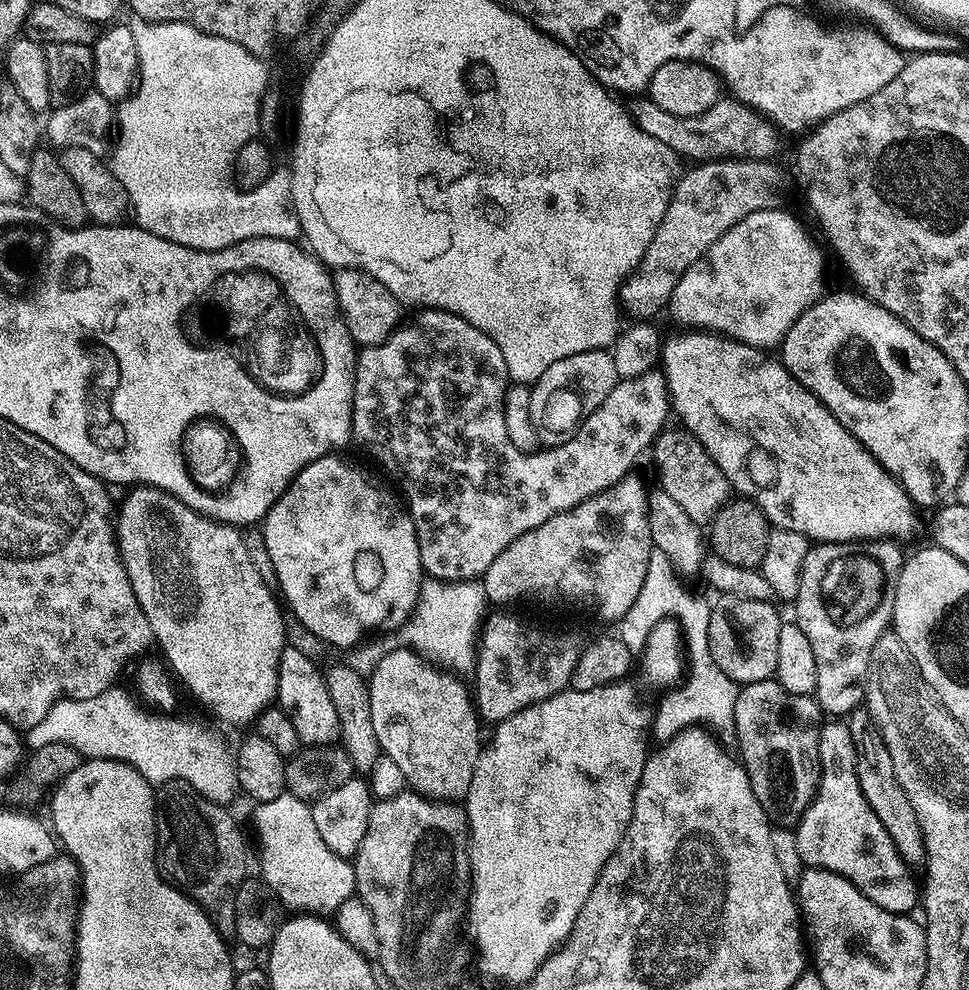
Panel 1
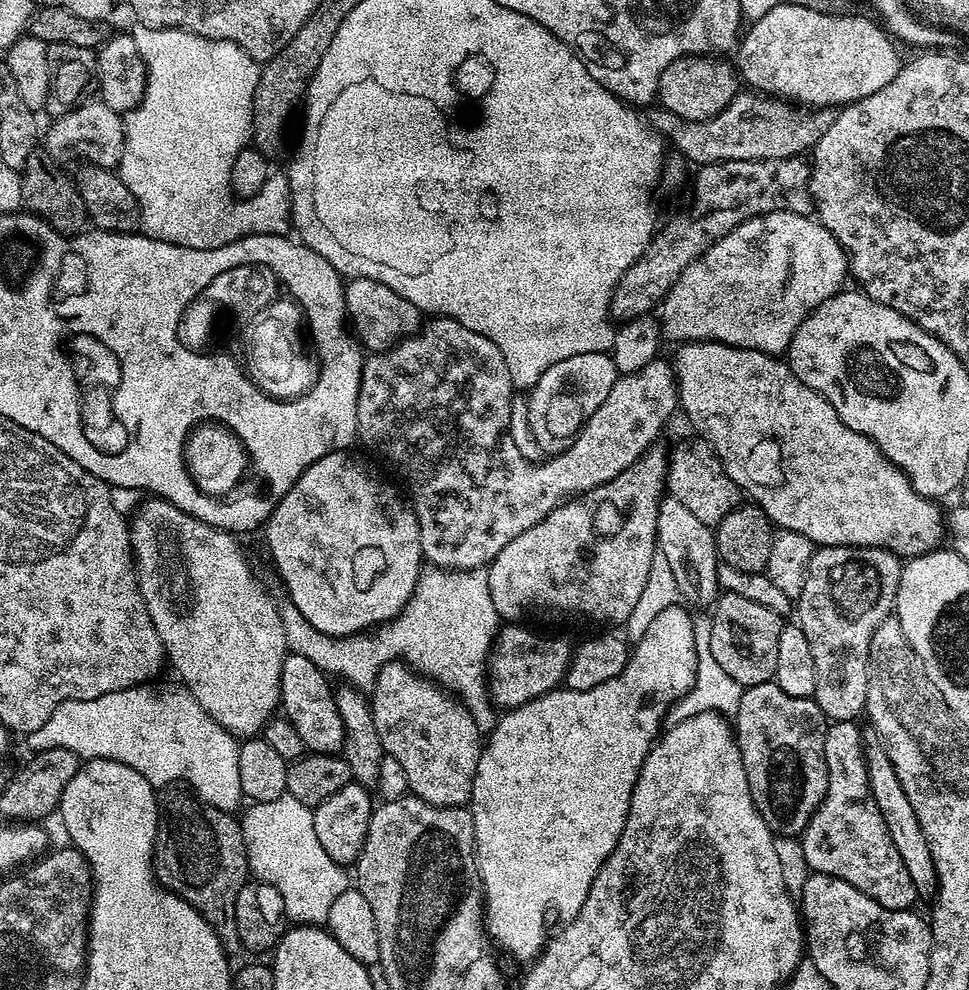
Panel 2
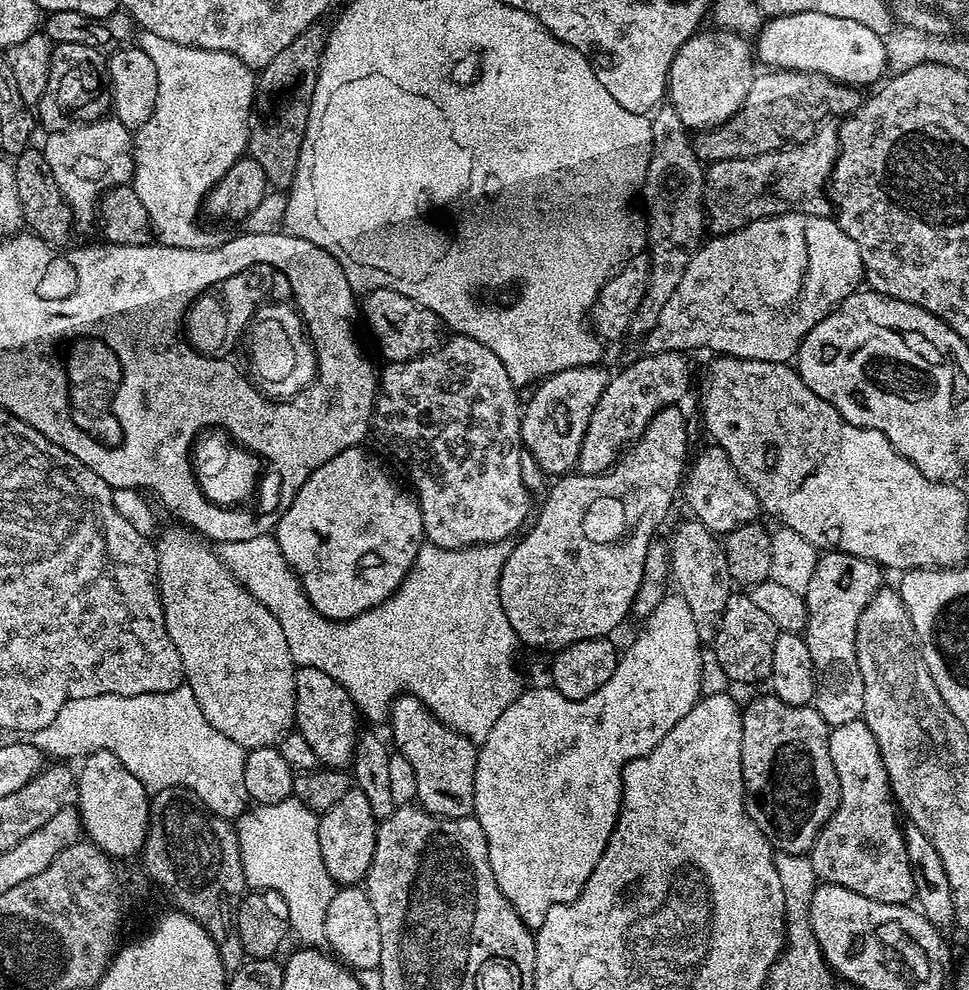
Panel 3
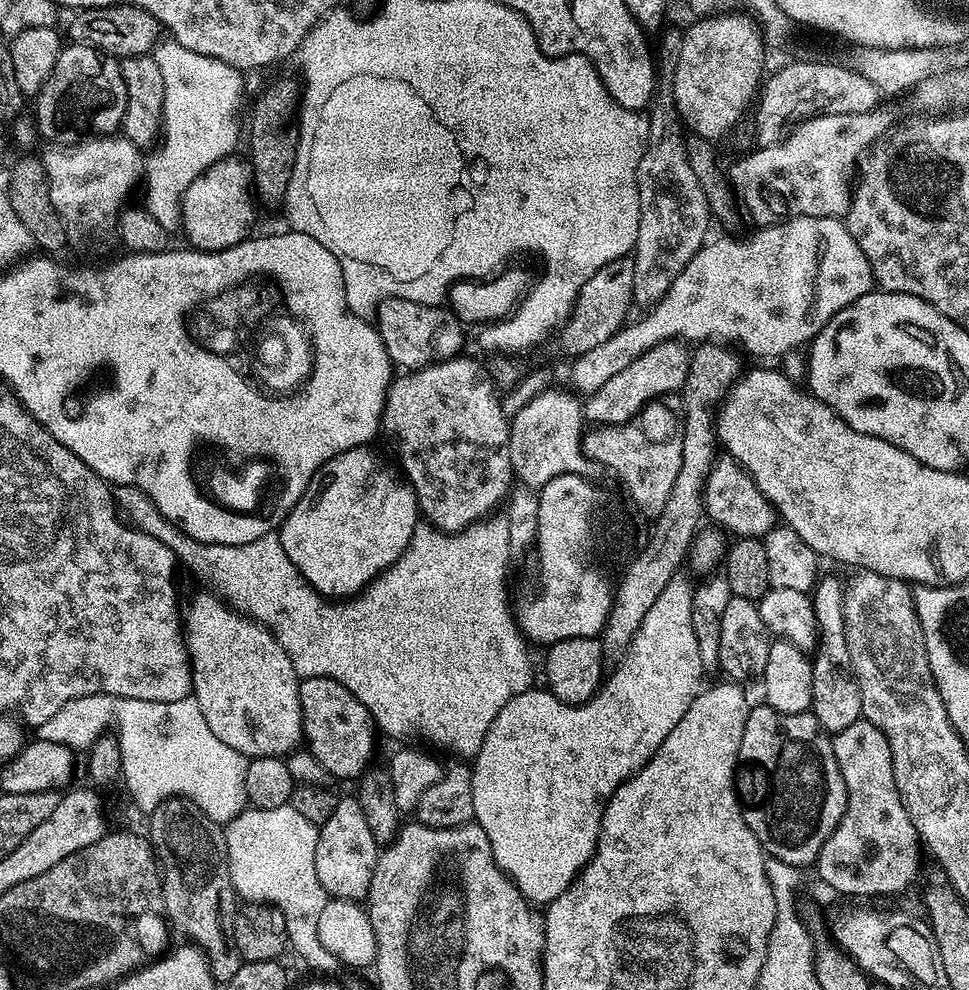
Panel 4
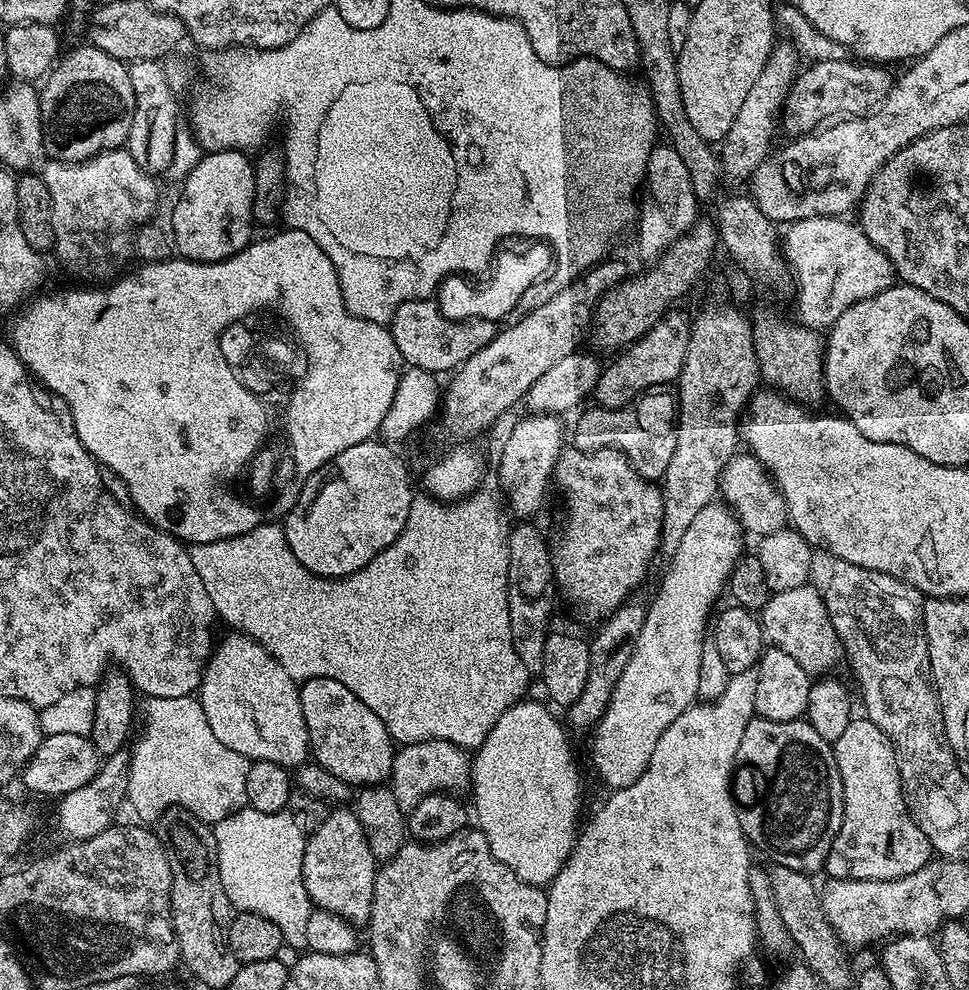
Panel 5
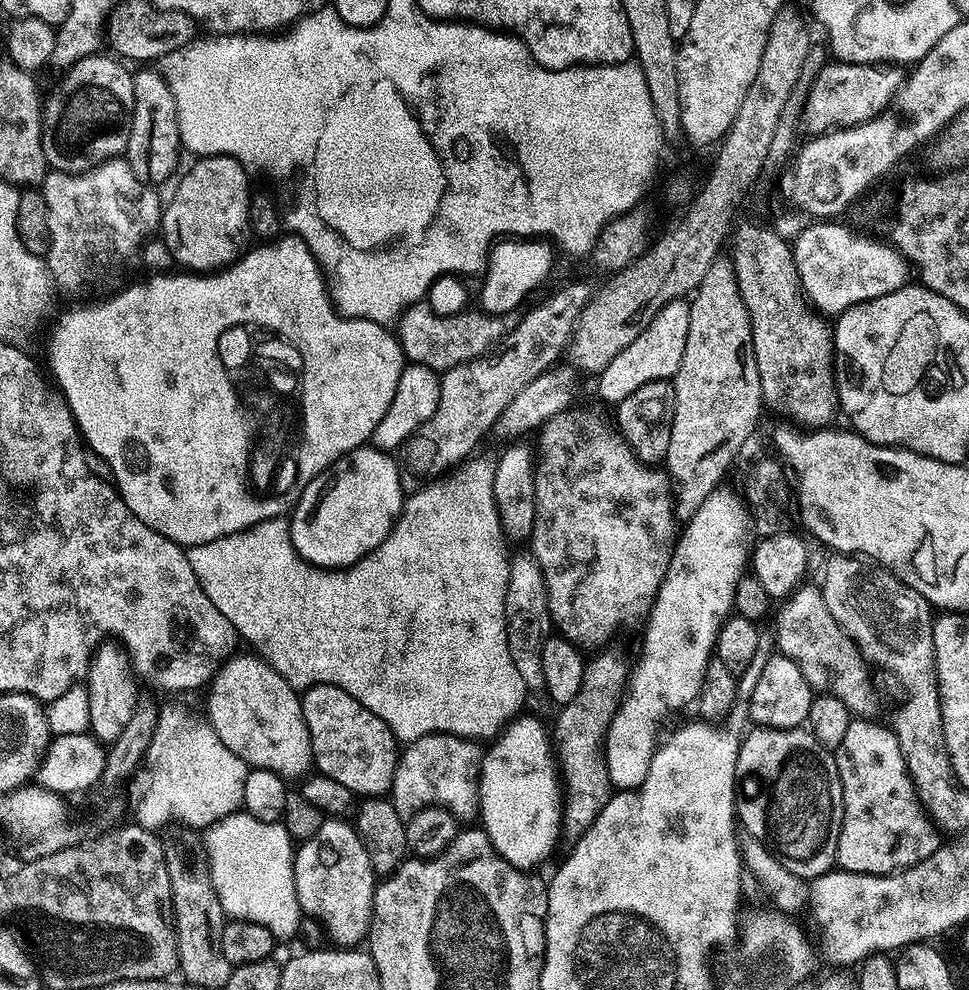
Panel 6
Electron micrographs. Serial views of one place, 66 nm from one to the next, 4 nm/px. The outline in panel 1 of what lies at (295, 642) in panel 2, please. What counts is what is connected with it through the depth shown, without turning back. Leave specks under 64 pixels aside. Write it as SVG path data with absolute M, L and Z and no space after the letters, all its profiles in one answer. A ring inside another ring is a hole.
M425 582L420 585L420 597L406 625L412 635L411 647L422 656L451 670L464 674L476 662L478 631L485 617L484 590L476 582Z

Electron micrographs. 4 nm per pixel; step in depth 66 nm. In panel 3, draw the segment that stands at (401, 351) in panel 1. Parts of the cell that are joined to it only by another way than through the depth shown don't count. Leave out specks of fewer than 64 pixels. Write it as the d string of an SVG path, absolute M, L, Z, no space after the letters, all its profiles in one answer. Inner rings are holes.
M453 335L452 340L445 339L443 342L431 347L420 356L410 357L406 361L394 361L385 363L378 372L376 385L376 397L372 407L371 435L376 435L376 440L408 471L407 483L414 493L416 501L420 503L422 510L422 526L427 543L439 548L469 548L475 544L499 544L507 541L511 532L521 531L520 523L528 512L529 493L525 491L520 482L519 474L519 451L515 439L507 440L504 436L491 436L488 431L504 432L508 423L512 420L512 412L519 413L522 408L521 401L516 401L517 385L510 382L510 374L506 374L506 366L500 364L500 360L494 355L494 350L486 350L482 342L474 342L474 338ZM678 352L640 354L633 364L626 365L617 376L609 379L592 408L592 417L581 442L578 468L583 475L598 476L609 471L622 449L644 432L658 410L681 403L680 399L688 392L688 364L684 359Z

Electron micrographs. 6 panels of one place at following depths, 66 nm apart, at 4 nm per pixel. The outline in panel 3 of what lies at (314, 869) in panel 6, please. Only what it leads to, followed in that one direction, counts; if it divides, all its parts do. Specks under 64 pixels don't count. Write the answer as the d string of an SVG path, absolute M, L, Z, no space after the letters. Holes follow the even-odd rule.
M352 787L330 806L320 817L316 826L316 844L322 850L324 870L340 886L356 886L367 876L374 856L378 818L370 810L370 802L362 790Z

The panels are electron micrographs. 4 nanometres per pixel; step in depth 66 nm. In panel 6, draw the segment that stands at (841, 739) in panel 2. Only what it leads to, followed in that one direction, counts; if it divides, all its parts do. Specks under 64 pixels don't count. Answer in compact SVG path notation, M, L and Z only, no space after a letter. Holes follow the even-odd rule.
M872 718L852 719L842 742L834 750L844 799L844 817L838 834L836 864L846 872L887 876L890 872L899 872L901 868L909 868L912 864L930 858L930 854L940 848L942 836L932 817L920 803L920 795L908 772L906 758L902 754L902 746L898 746L895 732L891 727L884 725L883 728L876 722Z

